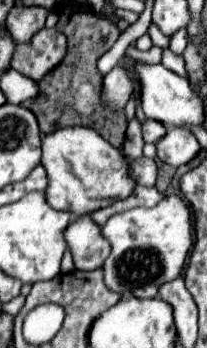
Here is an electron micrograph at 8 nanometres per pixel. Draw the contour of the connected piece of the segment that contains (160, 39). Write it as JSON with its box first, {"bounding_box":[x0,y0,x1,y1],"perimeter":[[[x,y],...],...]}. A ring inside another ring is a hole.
{"bounding_box":[148,25,170,49],"perimeter":[[[150,25],[148,35],[152,37],[152,43],[154,43],[154,45],[158,45],[160,49],[168,49],[168,47],[170,47],[170,37],[166,37],[164,33],[160,33],[154,25]]]}

